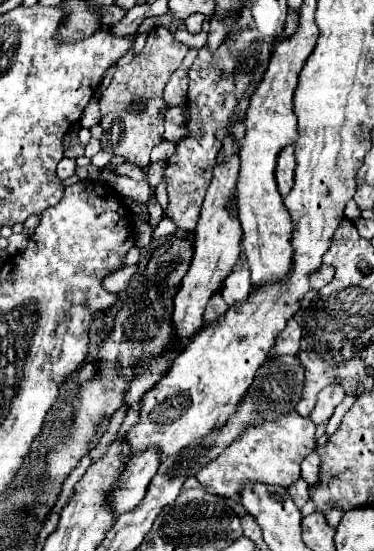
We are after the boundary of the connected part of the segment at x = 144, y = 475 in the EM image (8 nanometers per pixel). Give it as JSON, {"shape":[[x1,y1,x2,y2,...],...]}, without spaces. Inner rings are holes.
{"shape":[[146,448,144,452,138,452,130,460,118,484,114,486,114,492,110,496,110,508,116,514,124,514,130,512,134,506,138,506,158,466,160,466,160,452,156,452,156,448]]}

